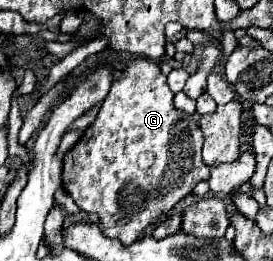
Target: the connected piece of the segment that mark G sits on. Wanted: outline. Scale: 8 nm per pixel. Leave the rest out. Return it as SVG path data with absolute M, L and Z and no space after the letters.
M148 58L132 60L122 70L122 76L112 84L112 90L92 126L84 130L78 144L64 156L64 190L80 210L100 214L104 236L116 236L124 244L132 244L152 222L160 220L162 214L168 214L182 198L186 198L198 182L210 178L210 168L202 160L204 140L200 126L190 114L174 108L172 98L174 92L166 84L160 62Z

